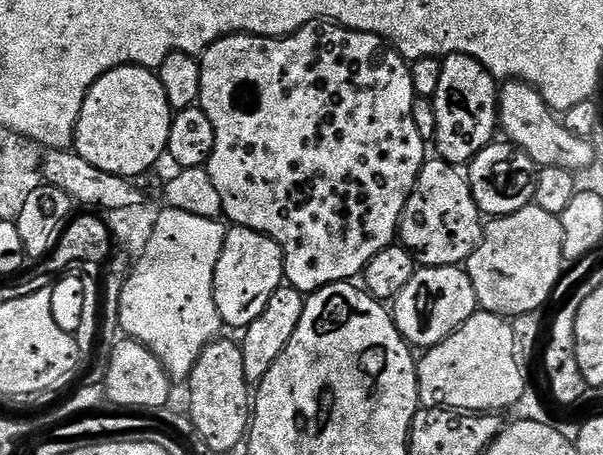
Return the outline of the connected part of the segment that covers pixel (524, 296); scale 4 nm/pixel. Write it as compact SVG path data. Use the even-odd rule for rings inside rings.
M533 204L520 208L520 212L487 221L482 232L482 243L464 263L465 272L472 280L472 288L476 288L479 307L507 320L519 318L524 312L542 310L550 293L557 288L558 281L562 278L563 244L564 228L561 217L552 212L544 212L544 208Z

